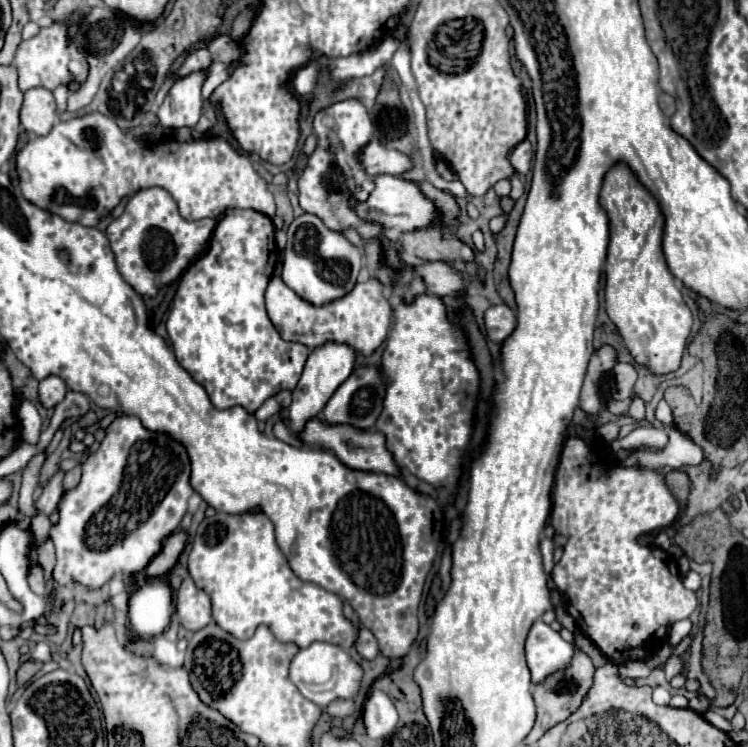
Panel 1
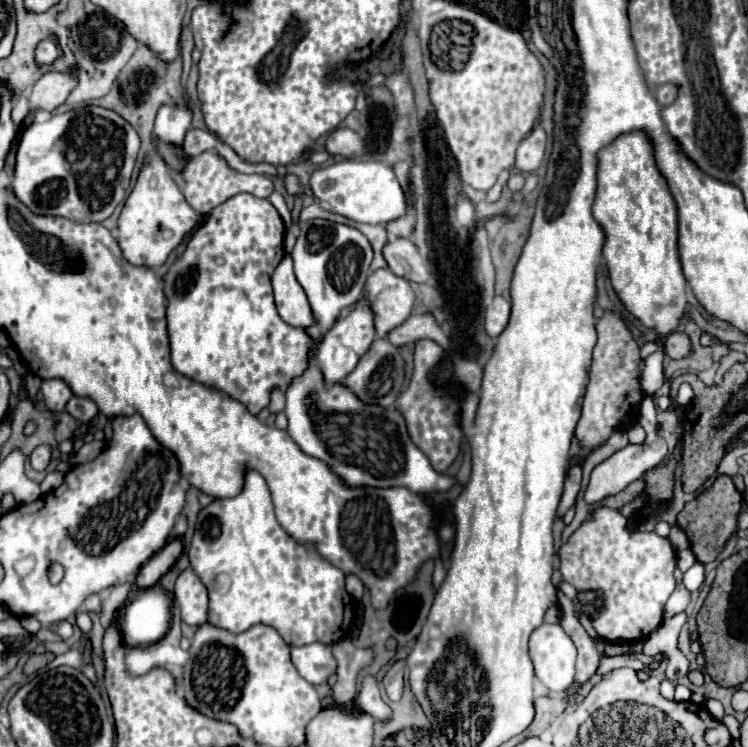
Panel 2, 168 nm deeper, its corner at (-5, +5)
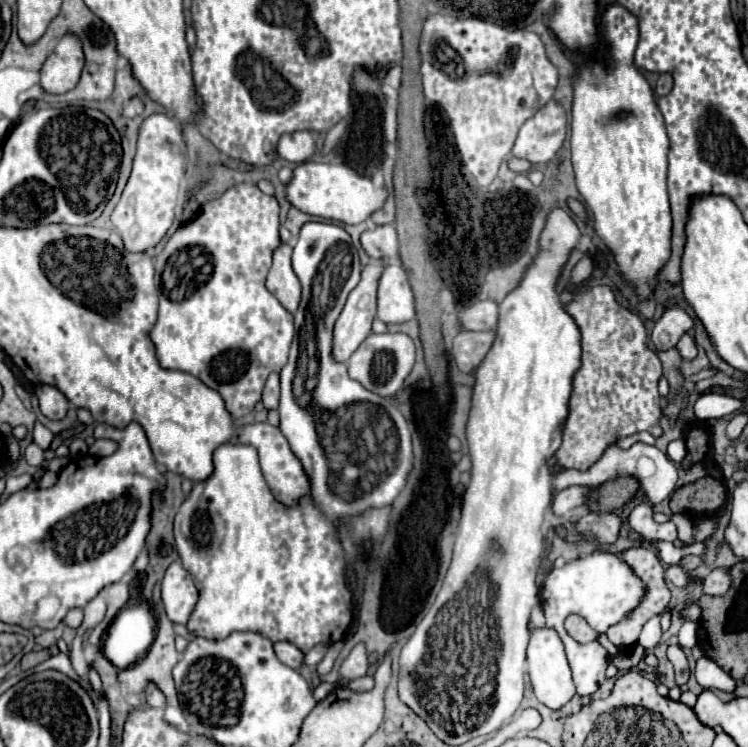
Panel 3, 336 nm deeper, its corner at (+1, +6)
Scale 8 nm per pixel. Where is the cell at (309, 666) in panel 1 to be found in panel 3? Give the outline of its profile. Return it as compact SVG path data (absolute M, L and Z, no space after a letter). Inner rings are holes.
M275 643L275 653L279 657L281 663L293 667L293 669L299 669L303 665L303 651L299 651L295 645L291 643Z

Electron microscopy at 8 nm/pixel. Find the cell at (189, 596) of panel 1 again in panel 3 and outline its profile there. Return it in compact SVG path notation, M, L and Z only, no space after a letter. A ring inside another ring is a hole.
M179 561L171 563L165 573L161 581L161 597L167 617L173 623L185 625L197 605L197 587L191 573Z

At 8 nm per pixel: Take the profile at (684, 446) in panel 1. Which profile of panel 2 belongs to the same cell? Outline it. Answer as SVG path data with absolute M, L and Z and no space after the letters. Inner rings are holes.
M645 398L643 404L641 404L641 410L639 410L637 421L639 424L643 424L643 428L646 431L646 440L641 446L637 444L629 444L625 446L623 450L615 452L611 458L607 458L605 462L601 462L599 466L595 466L595 470L591 472L591 480L589 480L589 488L585 490L585 502L587 504L595 504L595 502L601 502L605 500L607 496L615 496L619 494L627 484L639 480L647 470L655 468L665 456L667 456L667 446L663 442L663 438L659 438L657 435L657 418L656 418L656 404L651 398Z

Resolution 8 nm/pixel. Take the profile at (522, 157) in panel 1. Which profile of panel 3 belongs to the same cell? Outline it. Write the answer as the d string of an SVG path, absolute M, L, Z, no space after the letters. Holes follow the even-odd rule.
M549 101L521 127L511 155L527 159L533 165L543 165L553 159L563 141L565 111L557 101Z

